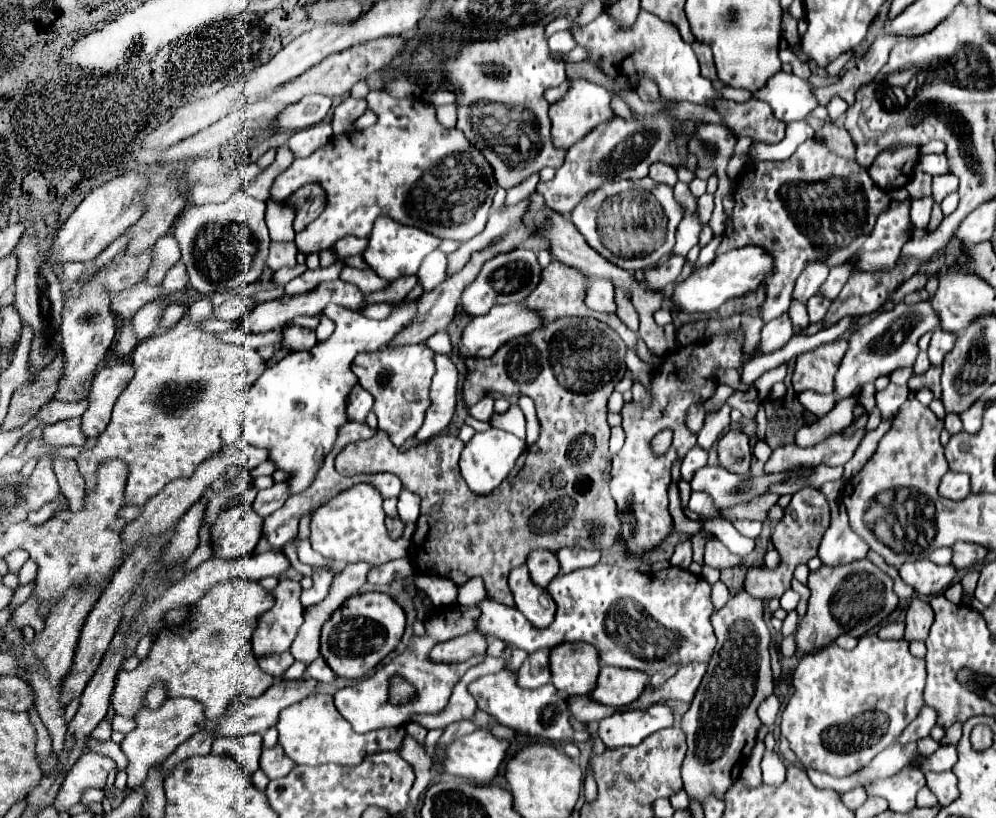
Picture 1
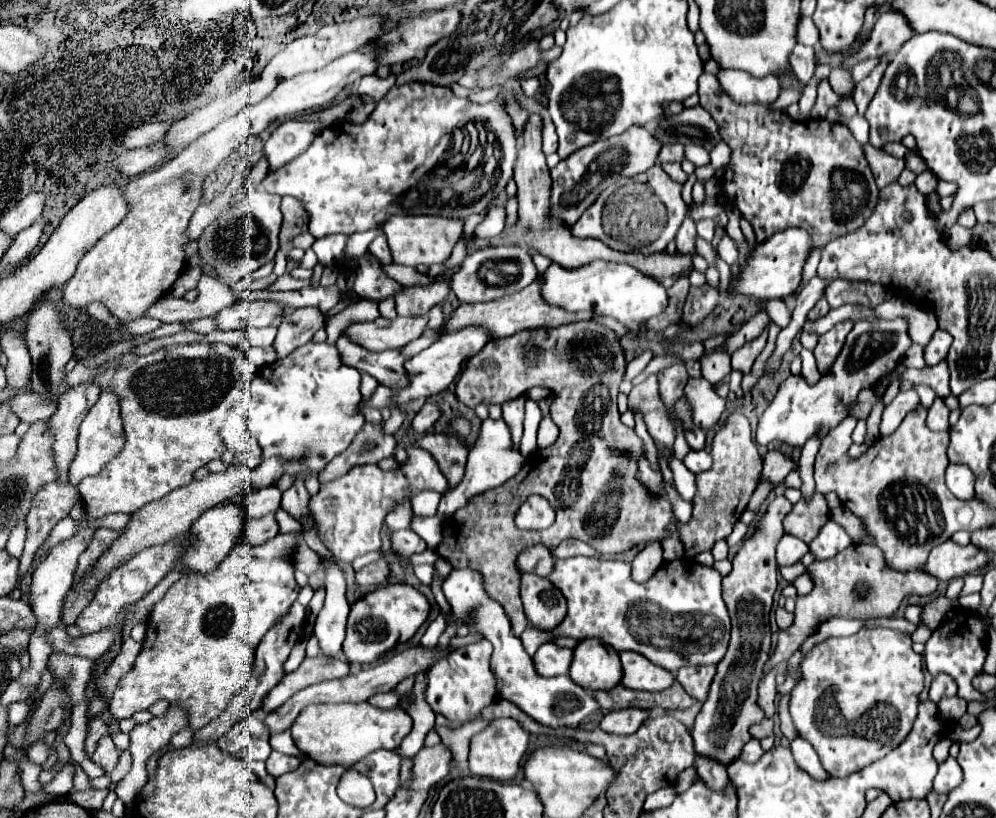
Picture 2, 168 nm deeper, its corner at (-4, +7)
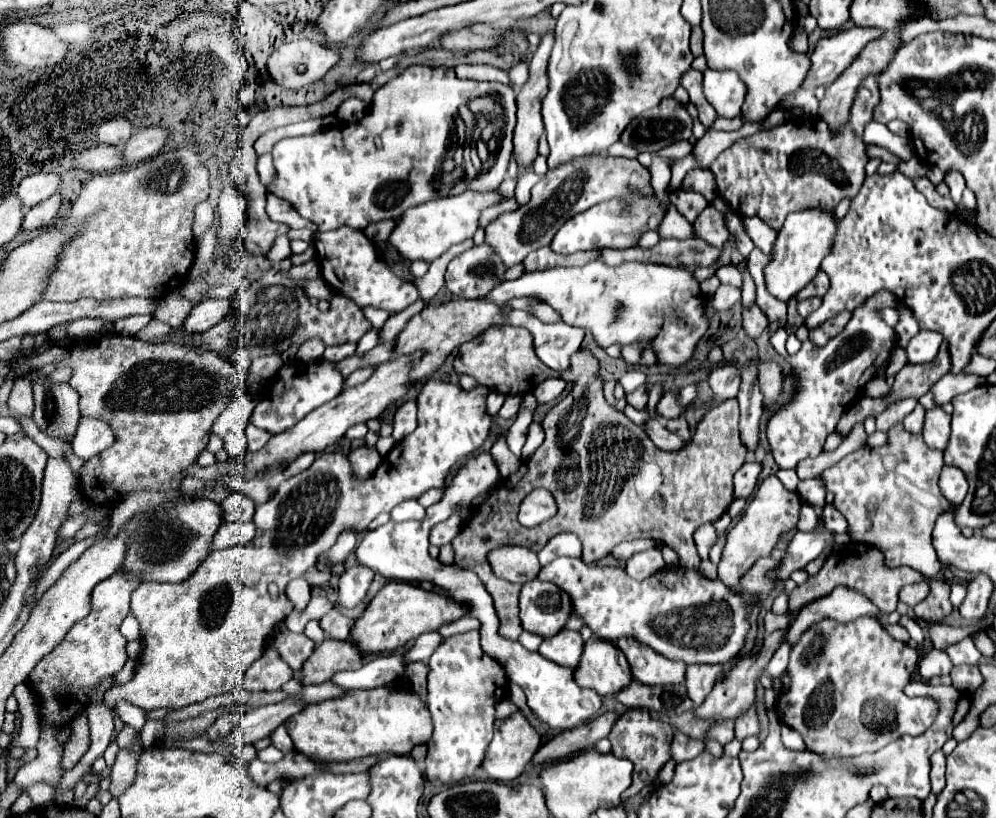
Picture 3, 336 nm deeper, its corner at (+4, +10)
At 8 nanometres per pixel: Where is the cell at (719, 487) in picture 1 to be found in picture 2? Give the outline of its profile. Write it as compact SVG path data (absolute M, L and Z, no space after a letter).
M701 450L701 452L689 452L687 458L683 460L683 464L685 464L693 474L699 474L699 472L703 472L703 470L709 470L711 464L713 464L713 460L711 460L711 456L709 456L705 450Z

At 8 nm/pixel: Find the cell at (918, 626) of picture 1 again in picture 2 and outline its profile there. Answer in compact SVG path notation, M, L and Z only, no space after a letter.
M919 622L919 626L917 626L917 630L911 634L911 640L914 643L923 643L925 644L929 638L931 638L931 630L929 630L929 626L927 624L923 624L923 622Z

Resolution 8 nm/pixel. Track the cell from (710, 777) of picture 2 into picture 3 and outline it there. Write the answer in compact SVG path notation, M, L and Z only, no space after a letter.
M673 731L673 739L671 739L671 759L675 763L681 763L683 759L695 759L703 749L705 749L705 743L703 741L695 741L695 739L687 737L681 731Z

